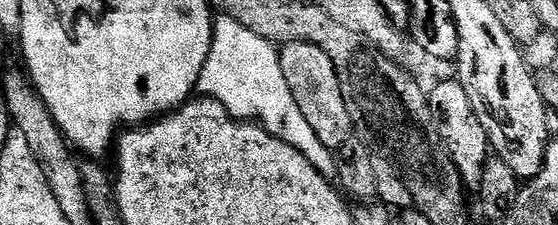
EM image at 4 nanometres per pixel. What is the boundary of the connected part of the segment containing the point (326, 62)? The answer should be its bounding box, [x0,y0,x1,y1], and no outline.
[278,40,353,153]

